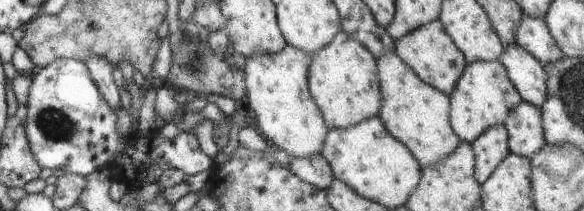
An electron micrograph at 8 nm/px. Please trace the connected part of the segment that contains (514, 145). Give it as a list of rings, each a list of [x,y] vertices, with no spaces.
[[[524,100],[510,109],[503,126],[508,133],[508,147],[513,154],[532,159],[546,145],[539,107]]]

